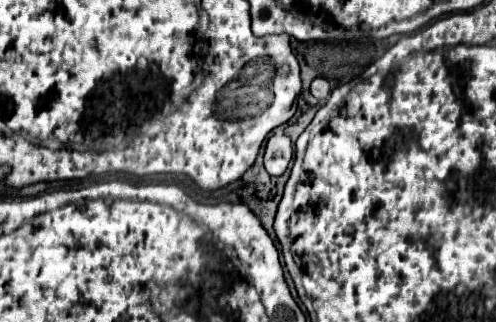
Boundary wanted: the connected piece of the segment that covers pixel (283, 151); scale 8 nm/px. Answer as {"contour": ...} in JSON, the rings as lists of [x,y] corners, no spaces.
{"contour":[[[276,131],[268,143],[266,143],[266,153],[264,153],[264,167],[270,175],[282,175],[294,155],[294,147],[292,141],[286,133]]]}

